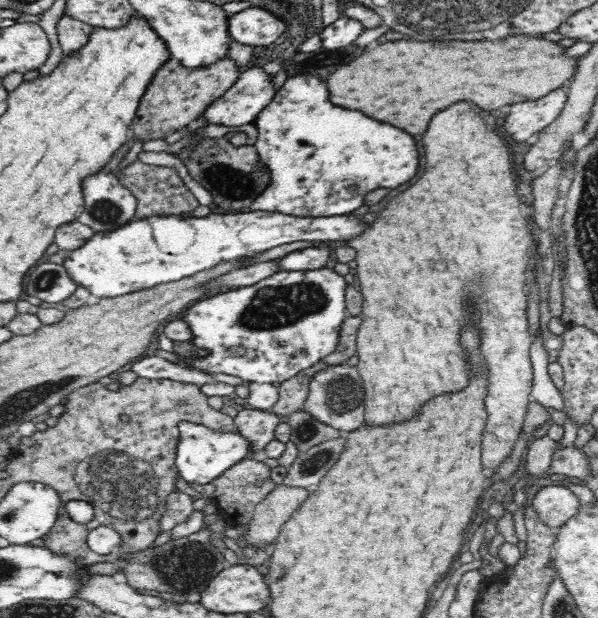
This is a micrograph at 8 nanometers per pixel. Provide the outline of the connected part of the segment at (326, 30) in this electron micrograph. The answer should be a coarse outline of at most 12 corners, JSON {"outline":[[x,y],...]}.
{"outline":[[340,16],[323,26],[321,46],[349,46],[365,30],[358,20]]}

